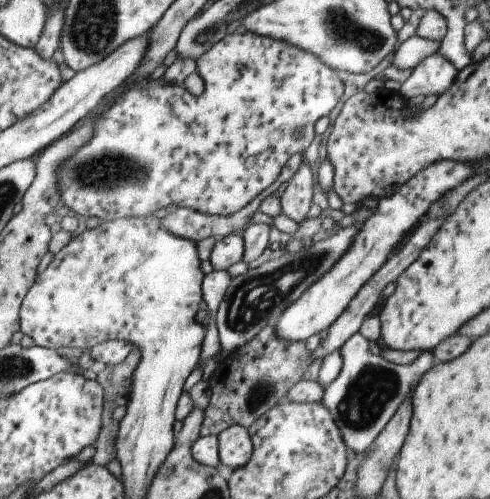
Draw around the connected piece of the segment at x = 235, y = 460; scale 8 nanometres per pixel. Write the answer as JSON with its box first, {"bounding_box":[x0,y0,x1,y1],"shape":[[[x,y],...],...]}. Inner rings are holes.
{"bounding_box":[217,424,253,471],"shape":[[[234,424],[219,433],[217,438],[222,465],[234,471],[244,467],[250,461],[253,443],[245,427]]]}

